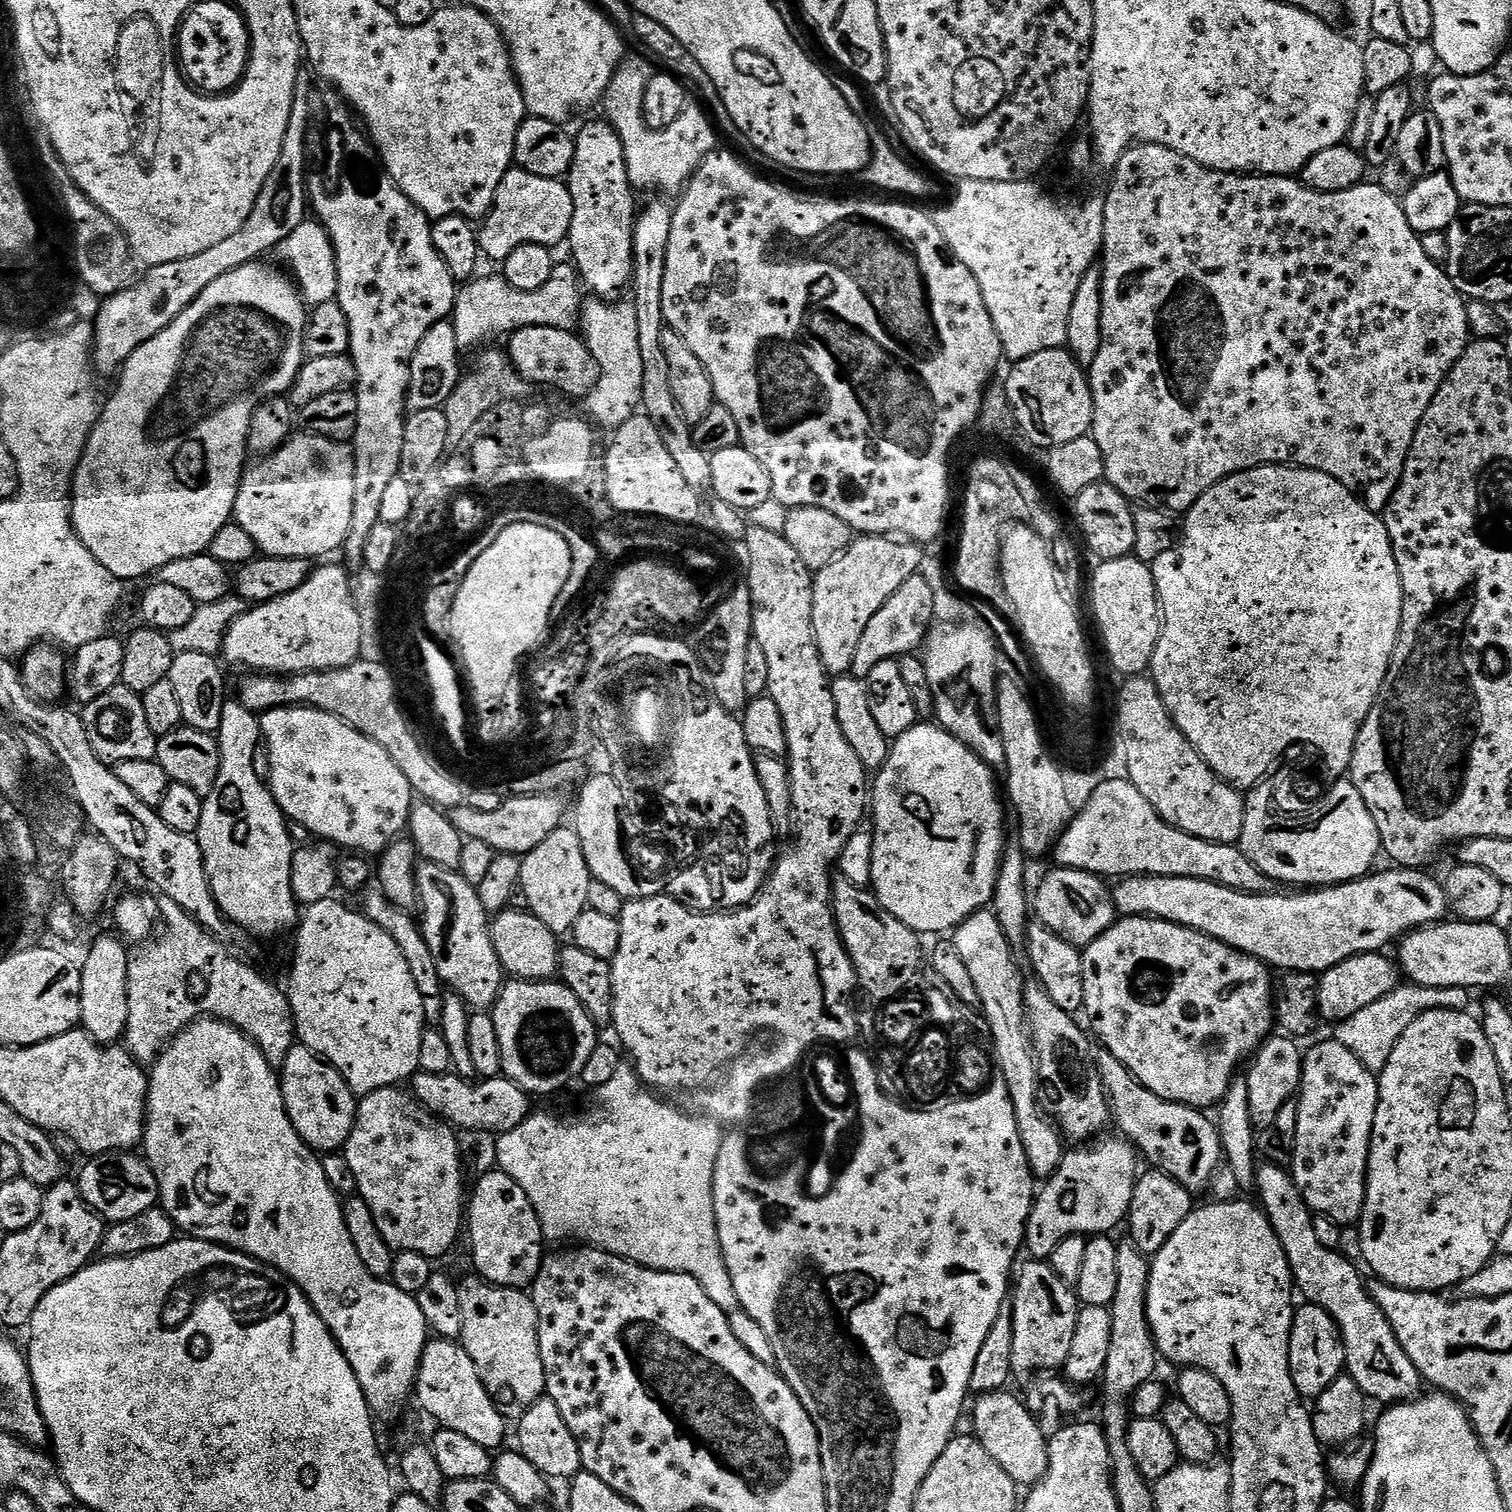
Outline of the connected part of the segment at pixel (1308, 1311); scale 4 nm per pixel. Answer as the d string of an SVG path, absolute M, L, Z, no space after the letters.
M1307 1302L1301 1303L1295 1309L1292 1318L1292 1333L1290 1334L1290 1346L1288 1347L1288 1361L1290 1362L1290 1378L1294 1378L1294 1386L1301 1398L1315 1398L1330 1386L1345 1371L1346 1350L1342 1342L1342 1334L1326 1314L1318 1306Z

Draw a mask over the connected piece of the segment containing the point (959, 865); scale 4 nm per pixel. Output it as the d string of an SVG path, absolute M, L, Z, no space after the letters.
M917 722L910 730L906 730L901 736L895 737L895 739L891 741L886 762L875 773L874 783L870 788L870 820L872 816L873 824L871 824L870 831L872 833L872 837L874 838L874 858L872 859L872 882L870 888L876 899L880 901L880 904L886 909L886 911L889 911L890 914L898 918L899 921L904 922L906 926L912 928L917 934L925 934L924 932L944 932L940 934L951 933L959 927L959 925L963 923L968 916L972 916L980 909L987 909L992 903L992 895L996 889L996 874L1000 871L1000 861L1006 847L1006 835L1004 836L1004 808L1000 805L1000 796L996 793L996 776L992 772L995 772L993 765L987 764L987 762L985 762L982 758L978 758L978 754L974 754L974 750L970 750L970 746L966 746L962 742L958 742L958 738L951 736L945 728L940 727L940 725L935 722L929 722L929 724Z

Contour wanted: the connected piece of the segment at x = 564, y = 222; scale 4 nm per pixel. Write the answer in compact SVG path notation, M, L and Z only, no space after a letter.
M513 167L502 178L492 208L487 216L483 217L484 229L481 227L478 232L480 251L485 257L488 255L496 262L503 262L506 258L510 258L510 254L514 254L514 250L518 250L520 244L563 245L567 241L573 218L574 202L570 198L570 190L563 179L538 178L534 174Z

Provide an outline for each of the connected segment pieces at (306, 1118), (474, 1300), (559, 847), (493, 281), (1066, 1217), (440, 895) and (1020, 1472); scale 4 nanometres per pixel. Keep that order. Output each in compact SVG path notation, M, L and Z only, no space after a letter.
M293 1046L290 1054L286 1054L286 1062L278 1075L284 1109L304 1143L317 1154L341 1151L356 1125L358 1107L358 1098L350 1086L346 1086L342 1074L338 1074L338 1070L330 1067L309 1048Z
M472 1274L469 1280L460 1280L460 1305L462 1306L462 1330L459 1343L464 1345L470 1362L486 1386L486 1394L505 1421L516 1422L545 1395L546 1374L542 1366L542 1354L538 1346L538 1314L527 1291L519 1288L503 1288L481 1280Z
M561 826L520 862L520 885L529 902L527 911L536 916L551 932L571 933L578 914L588 907L586 894L593 880L586 866L586 854L582 854L582 842L575 827Z
M571 262L557 263L546 294L529 294L518 290L510 286L510 282L500 274L484 276L481 280L480 278L481 276L465 283L457 291L456 306L450 317L451 324L456 328L458 346L462 350L479 349L491 341L488 340L491 336L507 337L511 333L530 326L550 326L572 330L580 323L582 281L575 264Z
M1101 1135L1083 1146L1076 1146L1073 1150L1065 1151L1064 1157L1056 1168L1053 1176L1043 1181L1042 1187L1036 1193L1036 1199L1032 1201L1032 1209L1028 1215L1028 1224L1024 1227L1024 1248L1027 1255L1033 1260L1048 1260L1062 1242L1071 1236L1083 1236L1091 1238L1115 1233L1115 1228L1125 1223L1130 1198L1134 1194L1134 1186L1138 1179L1136 1172L1136 1160L1138 1152L1131 1140L1121 1138L1119 1135Z
M424 862L416 869L416 899L420 908L419 929L438 966L438 978L444 983L445 989L460 996L469 1009L491 1009L506 983L506 973L498 958L498 950L494 950L490 914L486 906L482 906L482 898L478 898L476 885L466 882L466 878L455 868Z
M1011 1391L991 1392L985 1396L979 1397L975 1402L976 1409L972 1412L972 1424L974 1435L979 1440L982 1447L986 1450L986 1454L990 1454L990 1458L994 1458L994 1462L998 1462L998 1466L1002 1466L1002 1470L1006 1470L1006 1474L1010 1474L1010 1478L1018 1486L1031 1486L1036 1484L1044 1476L1044 1471L1048 1468L1048 1441L1049 1437L1044 1436L1041 1421L1033 1416L1029 1410L1027 1403L1023 1399L1020 1400L1016 1396L1011 1396Z

